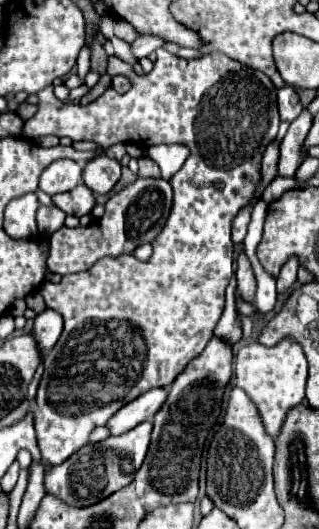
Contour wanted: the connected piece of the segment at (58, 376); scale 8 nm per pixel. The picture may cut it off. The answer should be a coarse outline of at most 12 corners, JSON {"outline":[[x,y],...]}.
{"outline":[[159,48],[23,134],[185,144],[147,262],[41,286],[65,322],[33,412],[59,466],[209,344],[233,218],[303,110],[221,52]]}

